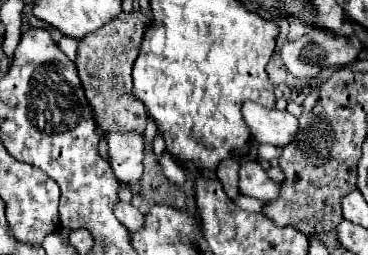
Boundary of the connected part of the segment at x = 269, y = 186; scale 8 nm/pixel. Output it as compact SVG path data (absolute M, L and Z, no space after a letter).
M245 162L239 168L239 192L243 196L257 198L261 202L277 196L279 182L273 182L257 162Z

